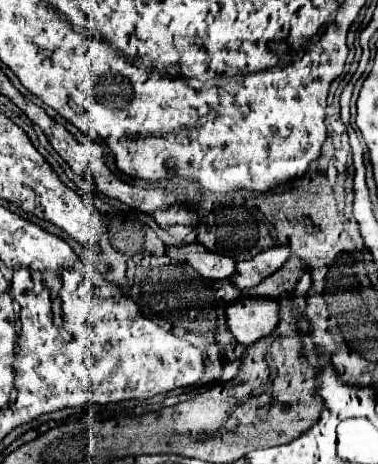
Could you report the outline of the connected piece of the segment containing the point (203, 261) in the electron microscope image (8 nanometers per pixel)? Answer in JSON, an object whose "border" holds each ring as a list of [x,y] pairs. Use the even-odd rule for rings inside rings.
{"border":[[[191,243],[191,245],[183,245],[183,247],[169,247],[167,255],[171,255],[173,259],[181,259],[187,265],[191,265],[199,275],[207,277],[207,279],[231,279],[231,275],[235,273],[235,261],[227,255],[215,253],[205,249],[199,243]],[[177,249],[181,249],[181,253],[177,253]]]}

